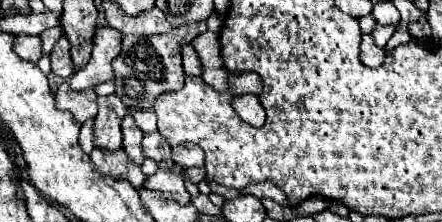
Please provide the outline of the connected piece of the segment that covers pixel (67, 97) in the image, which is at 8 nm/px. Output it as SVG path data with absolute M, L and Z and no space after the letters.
M63 82L55 94L57 106L61 110L69 110L79 124L83 124L87 118L95 118L97 114L97 94L95 90L71 90L67 82Z

